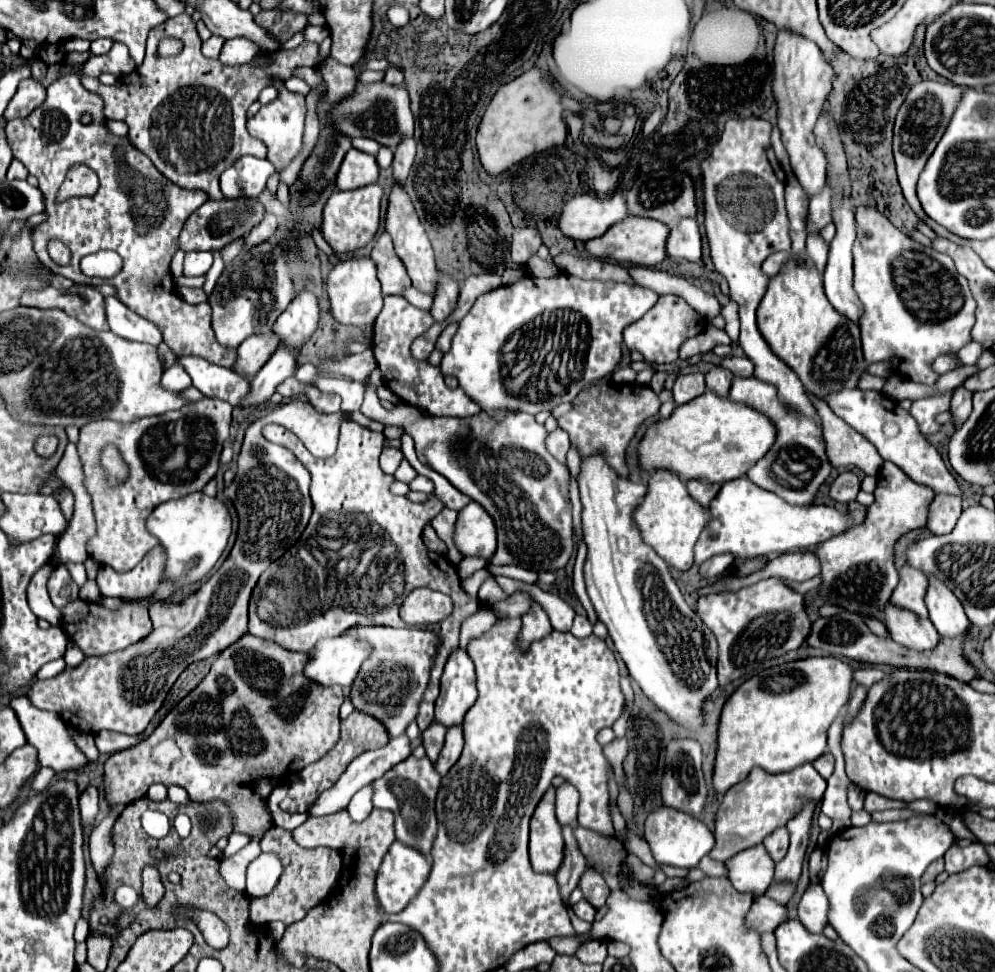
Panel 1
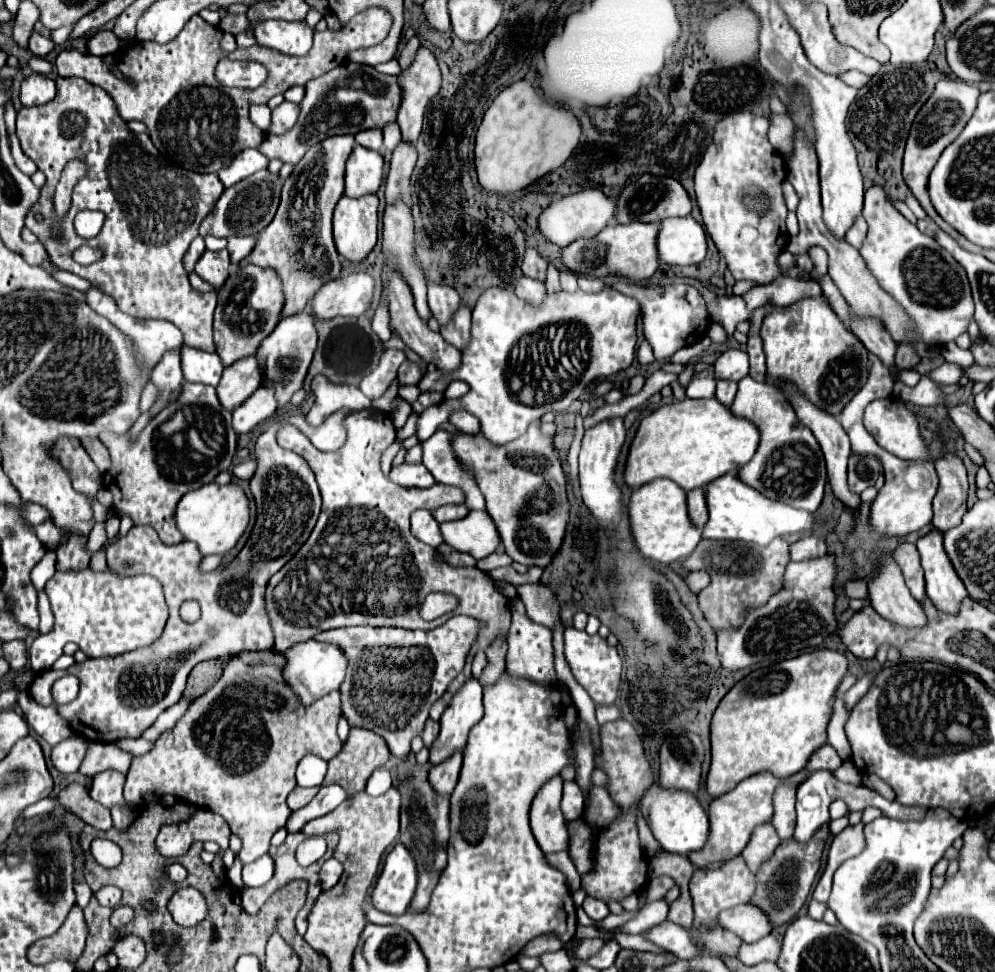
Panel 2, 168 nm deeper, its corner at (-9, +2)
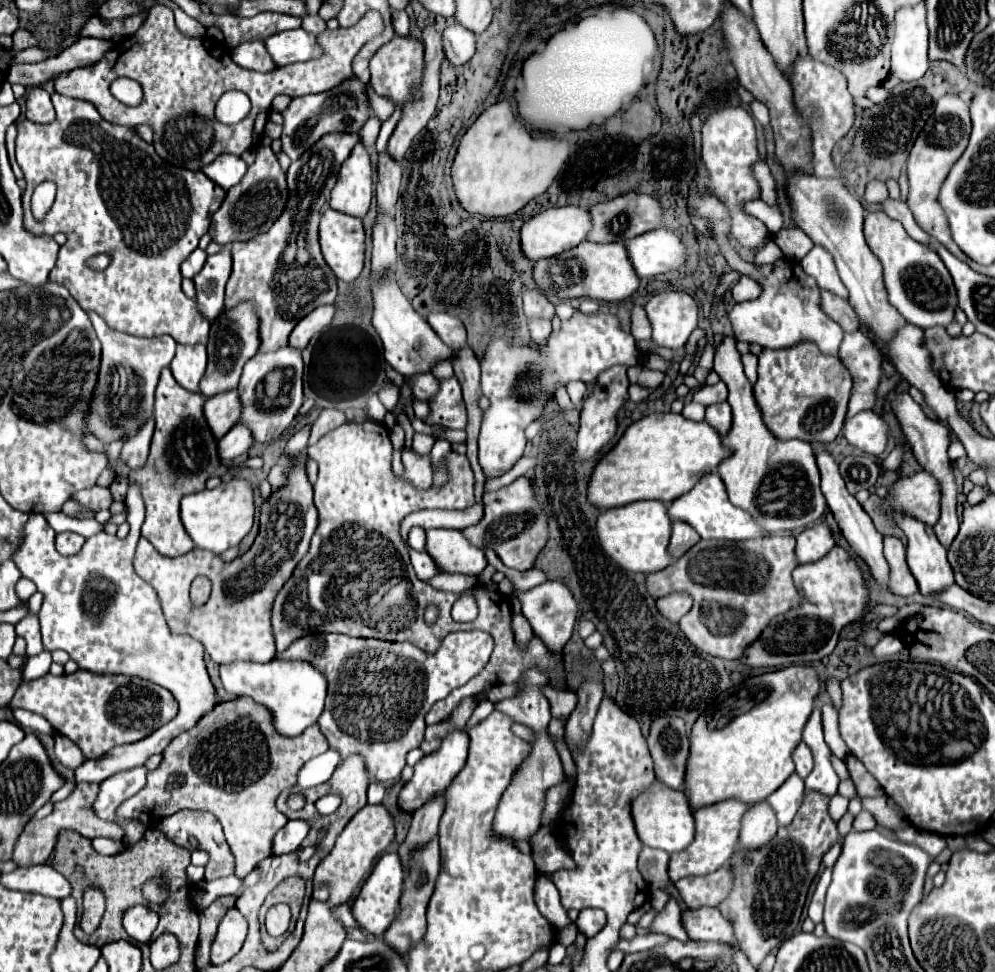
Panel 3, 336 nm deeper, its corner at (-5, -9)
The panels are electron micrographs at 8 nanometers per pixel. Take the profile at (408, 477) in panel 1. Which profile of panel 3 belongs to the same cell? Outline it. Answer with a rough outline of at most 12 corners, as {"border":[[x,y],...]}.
{"border":[[414,434],[412,450],[416,454],[430,452],[434,438]]}

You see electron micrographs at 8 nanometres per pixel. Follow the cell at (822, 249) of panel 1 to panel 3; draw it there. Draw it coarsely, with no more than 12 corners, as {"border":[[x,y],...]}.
{"border":[[800,228],[780,230],[774,242],[788,260],[802,260],[814,246]]}

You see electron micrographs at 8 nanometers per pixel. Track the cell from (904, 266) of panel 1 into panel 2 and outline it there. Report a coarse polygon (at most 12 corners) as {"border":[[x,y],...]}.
{"border":[[864,193],[860,255],[916,323],[944,345],[974,315],[962,265]]}

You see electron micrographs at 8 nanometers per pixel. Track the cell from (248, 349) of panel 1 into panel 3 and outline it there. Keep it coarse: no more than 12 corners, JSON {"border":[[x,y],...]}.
{"border":[[238,390],[206,400],[204,416],[222,438],[240,418]]}

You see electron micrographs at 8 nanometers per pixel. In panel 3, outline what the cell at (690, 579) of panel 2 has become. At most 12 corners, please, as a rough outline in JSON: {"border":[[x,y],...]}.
{"border":[[686,592],[658,598],[662,616],[678,622],[692,608]]}

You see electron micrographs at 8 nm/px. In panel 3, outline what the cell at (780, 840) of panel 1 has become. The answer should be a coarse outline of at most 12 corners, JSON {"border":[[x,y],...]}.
{"border":[[792,774],[766,802],[778,826],[792,824],[804,798],[804,780]]}

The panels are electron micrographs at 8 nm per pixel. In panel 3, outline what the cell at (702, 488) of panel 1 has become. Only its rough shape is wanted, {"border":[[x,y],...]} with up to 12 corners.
{"border":[[684,522],[672,524],[670,554],[680,558],[700,540]]}

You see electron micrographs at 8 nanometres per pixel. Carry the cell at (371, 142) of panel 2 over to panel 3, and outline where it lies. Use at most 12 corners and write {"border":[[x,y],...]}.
{"border":[[372,116],[360,130],[360,142],[372,148],[378,138],[380,120]]}

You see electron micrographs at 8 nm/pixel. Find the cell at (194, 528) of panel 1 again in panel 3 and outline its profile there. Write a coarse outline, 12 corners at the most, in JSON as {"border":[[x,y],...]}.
{"border":[[246,480],[184,496],[182,524],[214,554],[238,546],[254,522]]}

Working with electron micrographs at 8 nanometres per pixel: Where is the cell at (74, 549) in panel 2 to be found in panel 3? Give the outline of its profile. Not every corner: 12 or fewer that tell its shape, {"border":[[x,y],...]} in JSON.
{"border":[[64,532],[56,536],[56,550],[62,556],[76,556],[84,536]]}

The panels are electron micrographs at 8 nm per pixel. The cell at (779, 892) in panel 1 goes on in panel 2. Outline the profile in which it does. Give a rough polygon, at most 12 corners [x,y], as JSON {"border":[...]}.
{"border":[[830,827],[782,841],[748,903],[772,929],[792,921],[820,869]]}

